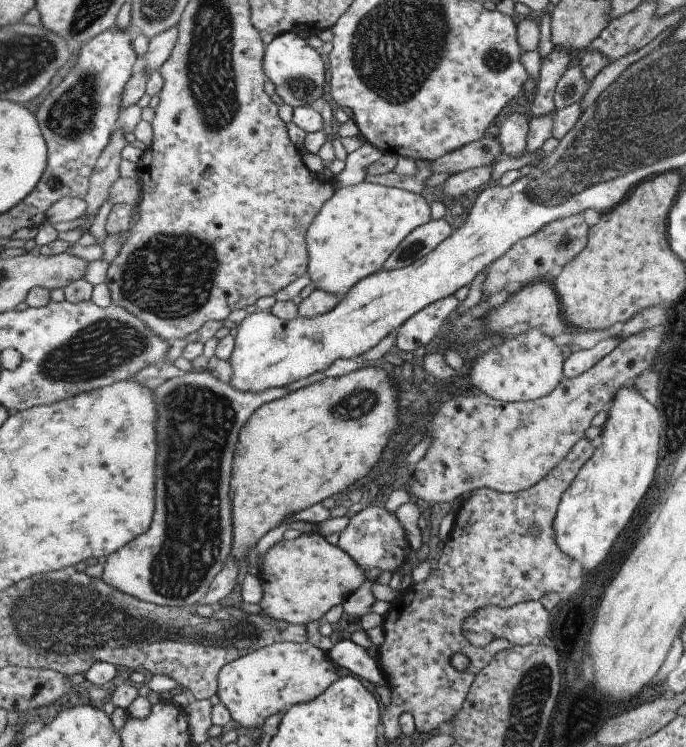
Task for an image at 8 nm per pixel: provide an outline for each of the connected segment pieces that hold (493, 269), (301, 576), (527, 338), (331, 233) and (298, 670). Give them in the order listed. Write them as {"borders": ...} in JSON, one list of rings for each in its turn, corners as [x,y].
{"borders":[[[[583,212],[569,216],[569,218],[561,218],[555,222],[549,222],[547,226],[543,226],[541,230],[533,232],[531,236],[515,242],[501,258],[497,258],[491,266],[487,266],[487,278],[483,282],[483,296],[485,294],[495,294],[499,290],[503,290],[509,282],[521,282],[521,284],[533,284],[533,282],[541,282],[543,276],[553,268],[553,266],[567,266],[585,246],[587,242],[587,224],[583,220]]],[[[303,534],[297,540],[281,540],[265,554],[261,580],[261,616],[307,626],[317,620],[325,622],[325,614],[329,614],[333,606],[343,606],[369,578],[339,544],[333,546],[321,534]]],[[[529,330],[515,338],[507,338],[501,346],[495,346],[485,354],[479,354],[477,362],[471,362],[467,378],[473,388],[499,402],[533,402],[547,396],[563,380],[563,362],[561,350],[551,338],[539,330]]],[[[367,180],[357,186],[337,188],[337,194],[321,210],[321,214],[309,228],[309,236],[307,236],[309,254],[311,254],[309,276],[315,288],[337,294],[341,298],[347,296],[365,278],[371,278],[373,274],[383,272],[385,264],[393,258],[393,254],[405,242],[405,236],[413,232],[417,226],[425,226],[427,220],[429,220],[429,206],[423,200],[423,196],[407,192],[403,188],[389,188],[389,186],[373,184]]],[[[281,642],[257,650],[221,670],[221,702],[231,710],[233,720],[245,728],[263,728],[265,720],[285,708],[311,702],[325,694],[343,676],[343,670],[331,660],[329,652],[313,644]]]]}

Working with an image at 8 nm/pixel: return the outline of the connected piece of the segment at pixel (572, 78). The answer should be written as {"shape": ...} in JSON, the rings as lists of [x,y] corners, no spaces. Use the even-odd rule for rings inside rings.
{"shape":[[[571,64],[563,74],[559,74],[559,80],[555,84],[555,92],[553,92],[555,110],[561,110],[581,100],[585,94],[585,88],[587,88],[587,82],[581,74],[581,68],[577,64]]]}

